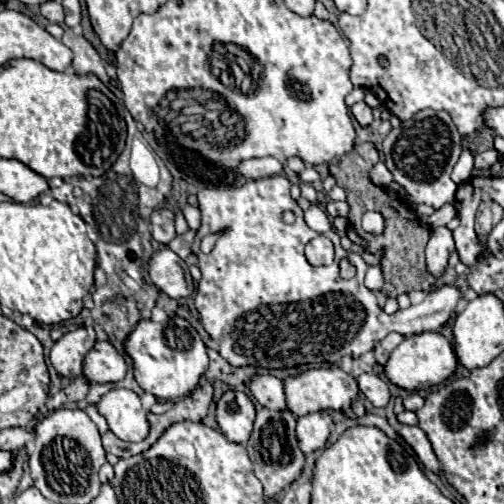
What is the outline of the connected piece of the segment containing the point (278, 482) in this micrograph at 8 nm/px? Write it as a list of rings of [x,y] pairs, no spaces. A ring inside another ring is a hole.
[[[261,408],[255,418],[255,426],[251,432],[251,438],[247,442],[247,452],[253,462],[253,472],[261,480],[265,494],[269,498],[277,496],[287,484],[291,484],[305,464],[305,454],[297,446],[295,438],[295,424],[297,418],[289,410],[269,410]]]

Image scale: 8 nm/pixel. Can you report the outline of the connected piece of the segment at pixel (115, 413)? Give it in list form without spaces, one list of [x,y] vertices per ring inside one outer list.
[[[113,388],[97,402],[99,414],[107,420],[109,430],[127,442],[141,442],[149,432],[145,424],[145,408],[133,390]]]

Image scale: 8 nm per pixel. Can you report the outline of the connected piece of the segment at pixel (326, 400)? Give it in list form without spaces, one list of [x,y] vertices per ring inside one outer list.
[[[327,366],[327,368],[309,368],[301,374],[287,376],[283,380],[283,390],[287,398],[287,408],[295,416],[305,416],[317,410],[343,410],[351,406],[351,400],[359,394],[357,382],[353,376],[343,372],[339,366]]]

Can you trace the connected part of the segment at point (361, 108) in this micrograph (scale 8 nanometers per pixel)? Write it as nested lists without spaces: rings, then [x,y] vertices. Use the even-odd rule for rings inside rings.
[[[363,100],[351,106],[351,114],[353,114],[353,118],[355,118],[355,120],[357,120],[361,126],[369,126],[369,124],[373,122],[371,108],[369,108],[369,106],[367,106]]]

